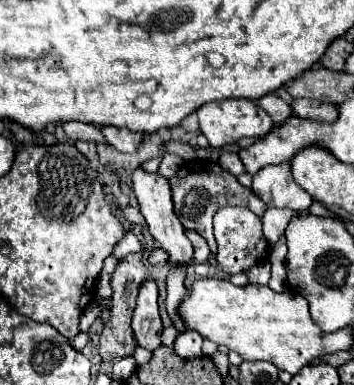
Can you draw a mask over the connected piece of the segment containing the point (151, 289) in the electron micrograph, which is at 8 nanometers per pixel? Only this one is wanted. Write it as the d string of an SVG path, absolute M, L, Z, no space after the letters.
M152 279L140 287L138 303L132 315L132 329L140 347L154 351L160 345L162 323L158 315L158 289Z

